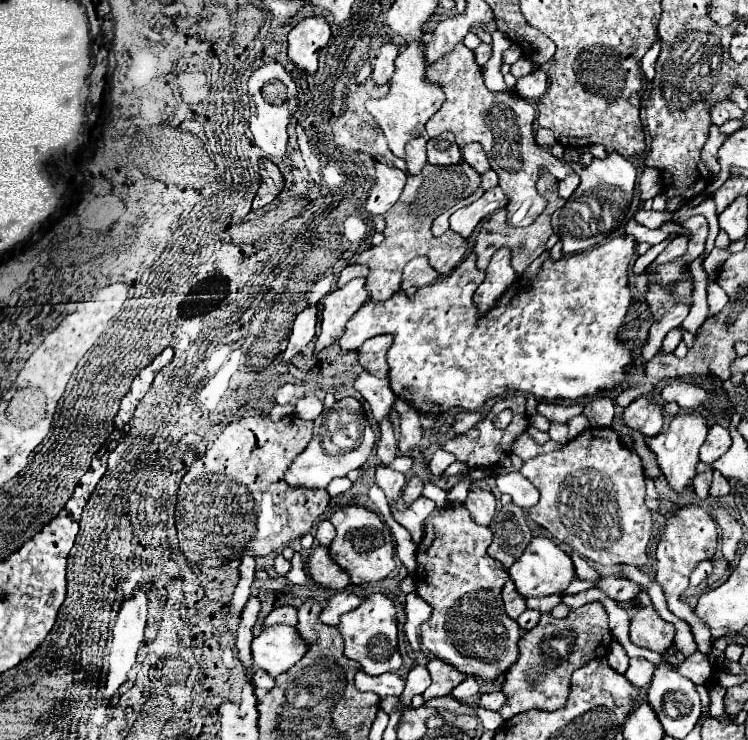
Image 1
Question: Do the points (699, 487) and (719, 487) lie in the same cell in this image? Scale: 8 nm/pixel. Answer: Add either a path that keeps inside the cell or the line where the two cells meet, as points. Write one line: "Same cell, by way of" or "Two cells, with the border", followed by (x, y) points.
Two cells, with the border (709, 498), (709, 489), (710, 484), (712, 483), (713, 470)

